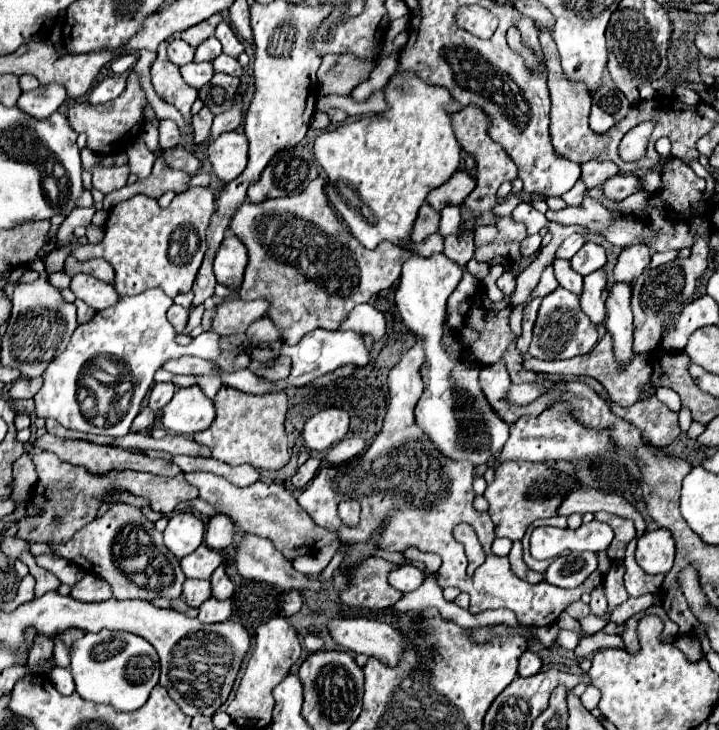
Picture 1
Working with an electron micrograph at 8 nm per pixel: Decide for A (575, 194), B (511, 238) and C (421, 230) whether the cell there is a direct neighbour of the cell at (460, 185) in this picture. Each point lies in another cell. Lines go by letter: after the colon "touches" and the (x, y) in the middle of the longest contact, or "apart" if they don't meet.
A: apart
B: apart
C: touches (432, 207)

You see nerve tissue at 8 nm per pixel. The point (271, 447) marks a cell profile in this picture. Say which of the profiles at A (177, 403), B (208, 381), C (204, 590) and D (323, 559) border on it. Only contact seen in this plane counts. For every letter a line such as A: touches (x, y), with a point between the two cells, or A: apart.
A: touches (211, 422)
B: touches (217, 390)
C: apart
D: apart

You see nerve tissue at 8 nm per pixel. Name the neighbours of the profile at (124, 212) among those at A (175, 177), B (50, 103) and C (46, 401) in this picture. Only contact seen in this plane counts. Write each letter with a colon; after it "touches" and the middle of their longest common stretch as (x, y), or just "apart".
A: touches (133, 196)
B: apart
C: touches (148, 289)

